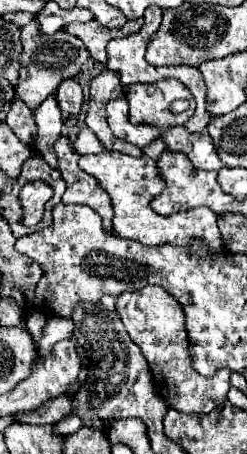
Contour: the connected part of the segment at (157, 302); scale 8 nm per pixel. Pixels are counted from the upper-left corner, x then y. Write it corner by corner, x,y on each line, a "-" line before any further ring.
148,285
140,291
124,291
120,297
116,297
116,311
120,313
128,335
140,347
142,355
152,367
156,389
168,401
168,407
178,409
182,413
210,413
226,401
226,393
230,389
230,371
224,369
212,377
196,375
188,351
184,309
176,303
176,299
172,299
172,295
164,291
164,287

